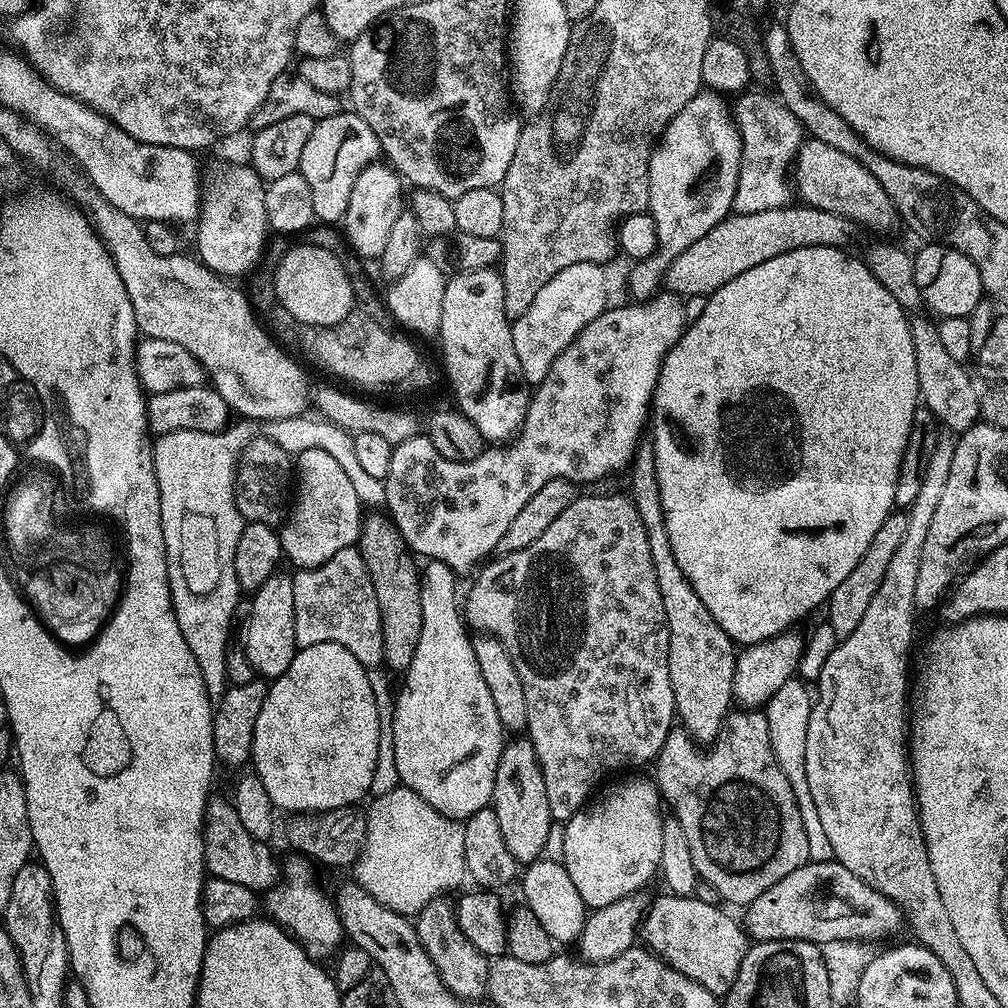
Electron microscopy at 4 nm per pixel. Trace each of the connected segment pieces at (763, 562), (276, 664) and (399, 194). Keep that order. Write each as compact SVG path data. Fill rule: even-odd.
M806 246L802 250L790 250L786 254L778 254L778 258L770 258L770 262L761 262L759 266L753 266L751 270L746 270L746 274L738 274L738 278L726 282L717 292L712 293L706 302L706 308L699 315L698 320L689 323L684 330L684 336L666 354L666 358L660 367L656 392L652 396L652 406L650 409L650 443L654 450L654 466L658 470L658 490L662 494L662 514L666 518L666 530L670 530L670 547L674 550L674 558L678 566L682 566L682 574L698 590L698 598L702 598L702 603L706 605L706 610L714 614L714 622L726 630L726 634L737 645L747 646L757 644L763 640L774 638L778 634L789 631L803 616L808 616L816 607L823 605L834 590L838 590L839 584L858 566L858 558L866 554L866 546L870 546L874 534L878 534L878 526L886 522L886 518L896 508L894 502L894 486L898 486L898 470L902 466L902 454L906 450L906 438L910 438L910 426L914 422L914 414L921 403L920 387L918 386L918 366L914 363L914 346L910 342L910 326L908 325L910 316L870 274L867 263L856 256L847 256L844 248L831 248L830 246Z
M272 571L270 578L251 593L252 609L244 624L242 647L257 677L271 682L277 680L294 662L298 651L294 634L294 582L286 571Z
M387 162L367 164L362 174L358 174L354 190L350 190L350 202L342 221L342 233L348 247L365 261L375 261L382 254L382 250L386 250L390 229L393 228L398 214L406 210L404 188L406 189L405 181Z

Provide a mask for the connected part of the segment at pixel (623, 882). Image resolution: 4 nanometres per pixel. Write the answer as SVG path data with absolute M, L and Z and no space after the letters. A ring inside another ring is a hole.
M640 774L628 775L632 776L626 777L625 780L618 781L617 784L610 785L604 793L601 791L587 807L574 813L574 815L564 824L564 859L562 863L564 868L569 872L570 879L574 882L574 887L578 890L578 894L582 896L582 902L584 902L589 909L610 906L610 902L618 902L618 898L633 896L635 892L641 891L641 889L645 887L643 884L646 883L652 875L657 875L660 866L660 859L662 858L662 826L664 820L664 816L662 815L662 812L660 812L660 804L662 808L660 790L656 787L655 779L648 777L647 780L644 776L636 776Z

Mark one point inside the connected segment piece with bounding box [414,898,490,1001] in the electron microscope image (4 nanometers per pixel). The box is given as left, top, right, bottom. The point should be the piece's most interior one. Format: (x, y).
(462, 968)

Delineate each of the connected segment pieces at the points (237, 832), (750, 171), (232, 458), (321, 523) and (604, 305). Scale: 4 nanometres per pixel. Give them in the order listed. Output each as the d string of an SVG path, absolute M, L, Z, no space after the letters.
M209 799L204 811L204 866L208 876L226 878L226 882L234 882L237 886L246 886L257 894L267 893L269 888L276 887L282 879L282 864L274 853L268 849L269 845L263 840L255 840L242 826L238 814L234 810L231 799Z
M756 90L760 92L745 91L743 94L737 95L734 100L734 119L736 127L740 129L740 137L742 138L742 158L738 161L736 170L736 189L734 190L734 202L732 203L732 212L735 214L758 214L758 210L774 210L775 208L787 208L793 203L794 188L790 183L790 165L795 161L796 155L799 154L800 148L804 145L806 133L802 125L798 122L798 118L794 118L794 114L790 114L790 110L775 95L767 96L764 90Z
M229 423L216 433L180 429L157 435L152 444L174 614L213 698L223 696L230 684L226 672L228 631L236 603L242 597L234 574L234 550L238 550L238 538L246 522L234 502L234 478L236 458L253 439L254 431L251 423L236 423L240 424Z
M302 450L294 456L294 499L279 529L280 551L297 569L322 566L338 550L353 547L360 538L362 505L342 466L326 450Z
M574 262L574 266L566 266L566 270L558 270L558 274L554 274L538 294L534 294L534 302L526 306L526 314L512 321L514 351L518 354L524 380L530 386L541 384L558 354L562 354L579 332L609 307L608 280L604 271L594 262Z

